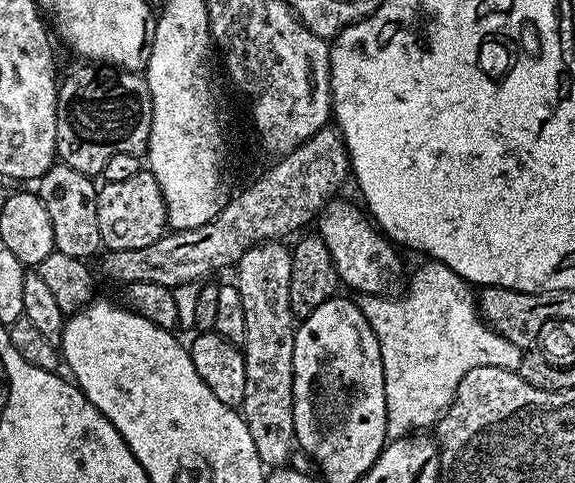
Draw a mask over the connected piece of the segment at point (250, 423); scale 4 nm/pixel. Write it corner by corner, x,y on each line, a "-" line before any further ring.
264,242
255,244
253,247
241,255
240,260
235,265
237,277
235,283
239,290
239,298
243,298
243,314
247,314
247,330
245,331
245,343
243,351
245,353
245,369
247,370
247,394
243,405
243,419
247,430
251,430
251,442
255,442
255,450
259,454
262,464
266,466
285,466
290,463
289,455
295,452
295,437
293,435
293,334
295,331
295,319
291,310
290,285
291,285
291,268
292,255
290,249
284,248
281,242

